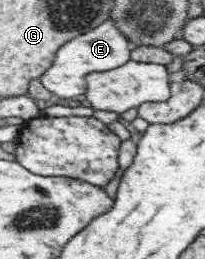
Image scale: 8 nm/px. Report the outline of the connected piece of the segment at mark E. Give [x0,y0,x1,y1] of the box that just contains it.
[38,18,130,99]

